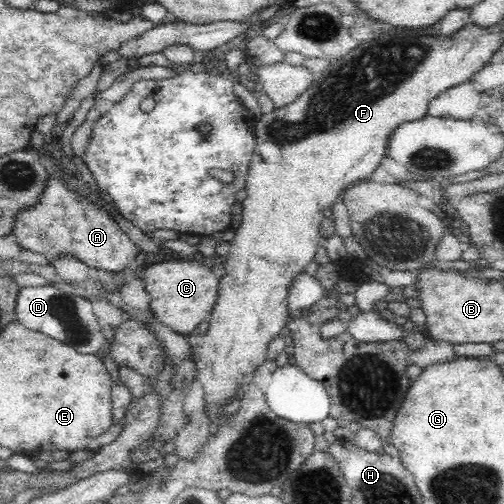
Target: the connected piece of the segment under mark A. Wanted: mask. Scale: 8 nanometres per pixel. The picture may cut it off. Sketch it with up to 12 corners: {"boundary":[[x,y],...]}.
{"boundary":[[55,174],[14,214],[20,250],[48,264],[133,267],[139,249]]}

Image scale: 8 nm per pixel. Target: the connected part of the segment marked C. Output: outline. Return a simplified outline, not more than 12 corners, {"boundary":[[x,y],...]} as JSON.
{"boundary":[[198,261],[143,275],[156,318],[188,336],[214,308],[219,280]]}

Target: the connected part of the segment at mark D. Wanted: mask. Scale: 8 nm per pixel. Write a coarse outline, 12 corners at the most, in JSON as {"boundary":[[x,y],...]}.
{"boundary":[[66,286],[20,289],[28,330],[96,355],[101,324],[86,296]]}

